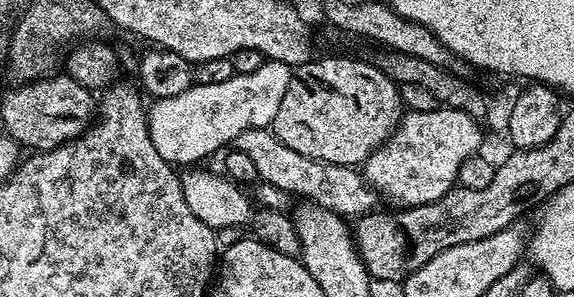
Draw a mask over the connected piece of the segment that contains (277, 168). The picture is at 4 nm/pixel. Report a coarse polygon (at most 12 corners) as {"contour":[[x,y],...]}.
{"contour":[[272,128],[235,148],[264,184],[340,217],[370,212],[378,194],[354,166],[307,159]]}

